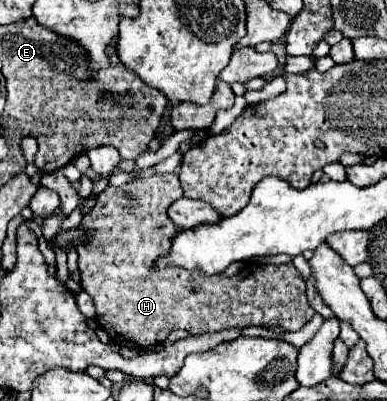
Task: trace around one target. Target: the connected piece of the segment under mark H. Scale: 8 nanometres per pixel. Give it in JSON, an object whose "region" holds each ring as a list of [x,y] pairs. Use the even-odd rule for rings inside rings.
{"region":[[[151,168],[139,170],[139,178],[131,184],[125,184],[131,196],[137,196],[139,204],[127,204],[123,196],[123,186],[119,188],[105,188],[97,196],[97,204],[85,214],[83,226],[91,228],[89,244],[76,246],[79,252],[79,270],[81,272],[81,286],[93,298],[97,308],[99,326],[111,336],[117,346],[125,348],[151,348],[163,342],[169,332],[183,328],[189,334],[205,334],[205,332],[219,332],[225,328],[245,328],[245,326],[281,326],[285,330],[297,332],[305,322],[309,322],[315,314],[311,308],[307,294],[305,294],[305,278],[301,272],[289,264],[247,264],[239,274],[227,278],[223,274],[203,276],[199,272],[151,272],[147,276],[147,268],[151,268],[151,260],[167,252],[167,236],[175,232],[171,220],[163,214],[171,206],[171,202],[183,196],[179,178],[175,174],[153,174]],[[141,210],[153,210],[153,214],[143,214]]]}

